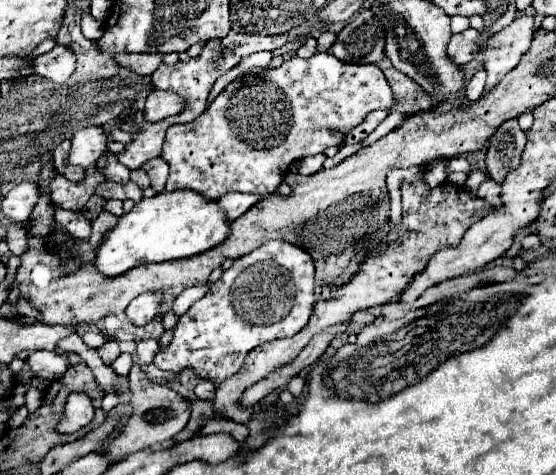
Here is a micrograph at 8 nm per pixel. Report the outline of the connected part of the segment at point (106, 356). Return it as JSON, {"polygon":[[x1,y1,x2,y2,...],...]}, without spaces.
{"polygon":[[107,341,101,349,99,349,101,359,105,361,105,365,111,365,117,357,119,357,119,345,115,341]]}

